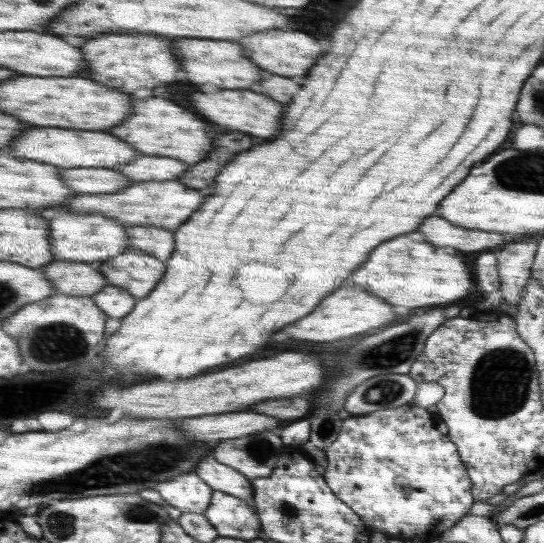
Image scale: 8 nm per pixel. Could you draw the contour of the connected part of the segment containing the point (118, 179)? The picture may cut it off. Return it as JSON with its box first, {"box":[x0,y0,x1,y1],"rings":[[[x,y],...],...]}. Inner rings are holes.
{"box":[62,169,134,193],"rings":[[[64,169],[62,179],[76,193],[116,193],[134,183],[114,169]]]}

